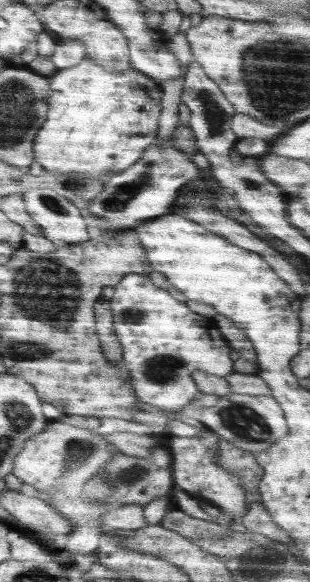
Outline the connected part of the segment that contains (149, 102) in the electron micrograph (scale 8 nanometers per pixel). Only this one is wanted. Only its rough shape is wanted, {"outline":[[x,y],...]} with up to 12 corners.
{"outline":[[83,58],[48,79],[32,143],[104,179],[156,140],[164,89]]}

